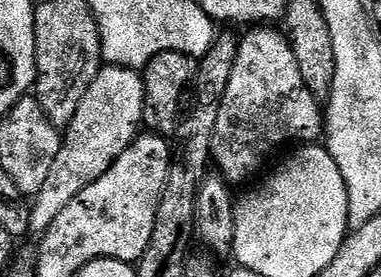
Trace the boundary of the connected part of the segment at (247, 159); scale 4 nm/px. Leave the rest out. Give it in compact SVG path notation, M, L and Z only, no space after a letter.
M256 26L245 36L239 37L240 49L238 50L238 58L234 62L234 70L230 74L230 83L226 85L226 94L222 98L222 106L218 110L218 126L214 126L214 138L212 139L212 164L215 171L223 176L228 181L229 185L237 186L236 184L247 185L252 175L263 166L268 160L268 155L275 148L280 148L283 144L288 144L291 140L300 140L296 142L316 142L325 135L324 122L326 119L325 113L322 111L321 101L314 98L314 94L310 94L310 90L306 90L306 82L302 82L302 73L298 70L298 61L294 58L294 50L288 45L287 35L283 31L277 30L272 26Z

